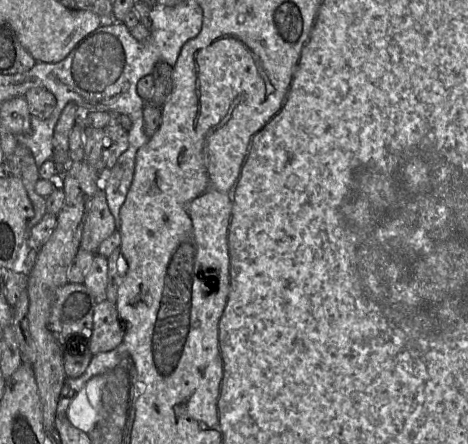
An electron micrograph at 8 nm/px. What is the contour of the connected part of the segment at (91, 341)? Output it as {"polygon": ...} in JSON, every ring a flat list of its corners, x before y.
{"polygon":[[101,299,95,306,93,328,86,337,92,354,109,352,123,342,124,325,119,317,116,304]]}

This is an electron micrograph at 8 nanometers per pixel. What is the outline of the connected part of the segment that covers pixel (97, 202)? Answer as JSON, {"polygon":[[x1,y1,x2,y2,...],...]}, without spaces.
{"polygon":[[100,189,95,194,83,228,80,249,97,254,105,239,115,233,114,217,108,207,106,193]]}

